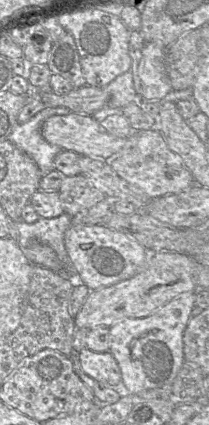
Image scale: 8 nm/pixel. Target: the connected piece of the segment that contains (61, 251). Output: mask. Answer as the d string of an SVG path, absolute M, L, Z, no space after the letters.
M63 213L55 218L39 218L36 222L17 222L18 245L21 249L33 241L39 241L50 246L57 254L68 271L66 277L73 287L83 285L79 276L70 268L70 260L64 246L64 235L73 224L73 217Z

